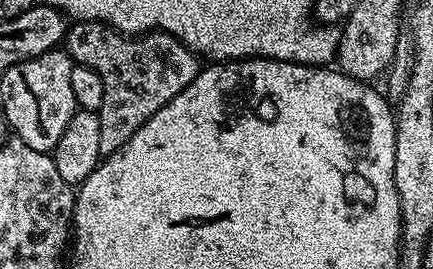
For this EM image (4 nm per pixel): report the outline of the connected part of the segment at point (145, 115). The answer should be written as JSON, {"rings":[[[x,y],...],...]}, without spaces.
{"rings":[[[72,21],[67,27],[65,49],[72,63],[93,68],[105,84],[105,108],[98,111],[101,124],[101,152],[104,156],[118,150],[177,92],[189,88],[201,69],[194,50],[164,30],[152,30],[142,36],[120,34],[104,22]]]}

